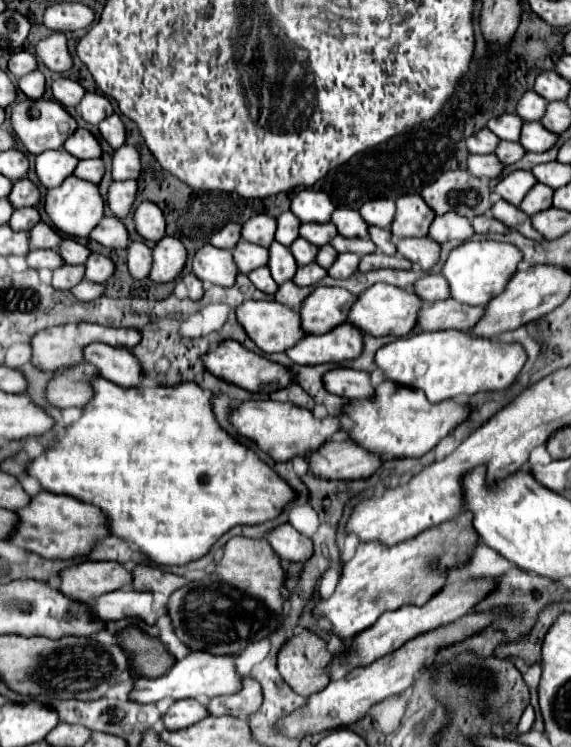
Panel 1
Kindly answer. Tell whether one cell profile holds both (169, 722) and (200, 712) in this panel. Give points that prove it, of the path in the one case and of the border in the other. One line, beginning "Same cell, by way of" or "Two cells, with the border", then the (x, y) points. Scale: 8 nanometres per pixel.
Same cell, by way of (178, 719)

